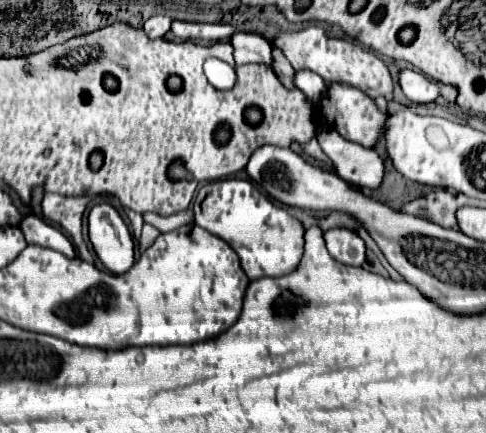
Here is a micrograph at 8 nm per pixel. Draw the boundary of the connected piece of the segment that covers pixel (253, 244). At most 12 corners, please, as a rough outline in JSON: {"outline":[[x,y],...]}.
{"outline":[[245,179],[207,183],[199,227],[235,249],[249,279],[287,275],[303,223]]}

